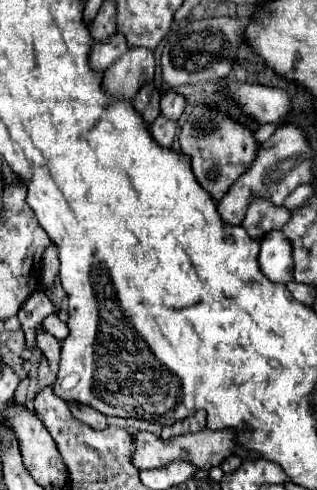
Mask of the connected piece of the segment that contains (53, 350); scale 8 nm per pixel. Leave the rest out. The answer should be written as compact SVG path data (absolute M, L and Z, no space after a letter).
M40 327L40 331L36 331L36 343L44 351L44 355L48 357L52 373L56 373L58 371L58 359L60 359L60 343L52 335L48 335L44 331L44 327Z

